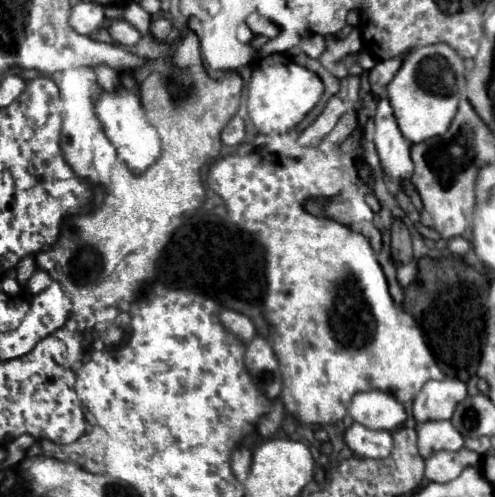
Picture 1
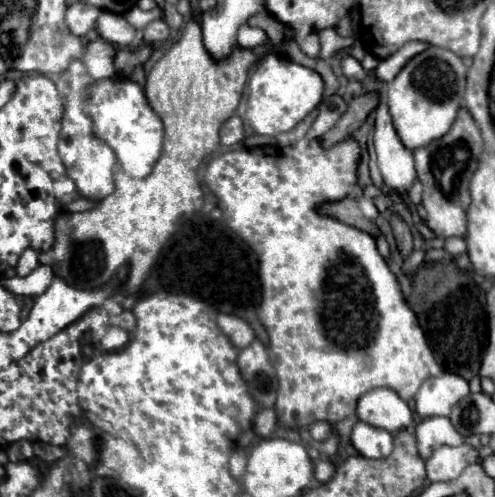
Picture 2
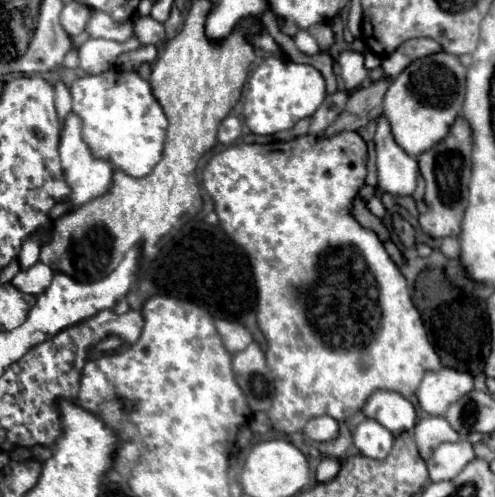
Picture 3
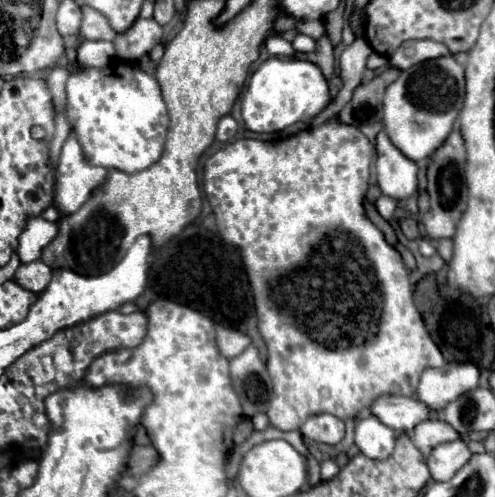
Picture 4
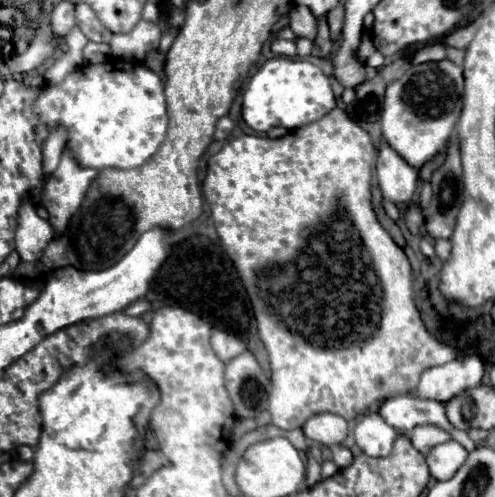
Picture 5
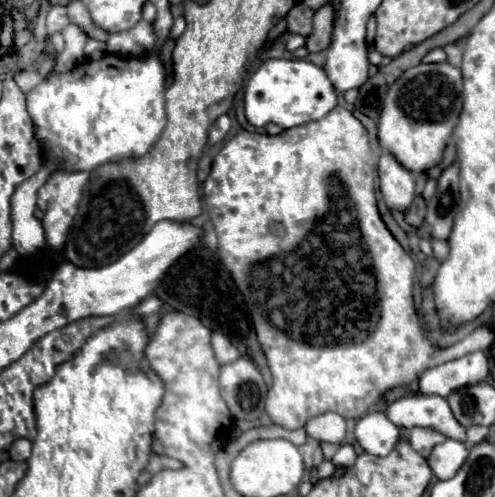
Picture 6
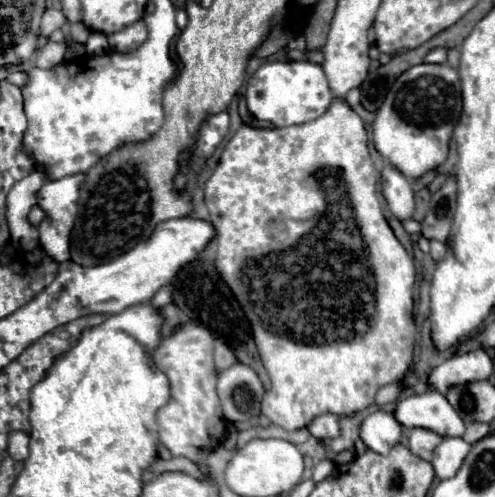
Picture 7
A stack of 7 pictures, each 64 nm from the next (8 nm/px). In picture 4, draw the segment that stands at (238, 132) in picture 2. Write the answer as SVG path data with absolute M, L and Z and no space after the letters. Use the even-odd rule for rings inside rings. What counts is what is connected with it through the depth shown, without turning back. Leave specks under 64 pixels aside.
M224 116L224 118L220 120L220 124L218 124L216 138L218 138L220 142L228 142L228 140L232 140L232 138L236 136L236 132L238 132L238 122L236 122L232 116Z

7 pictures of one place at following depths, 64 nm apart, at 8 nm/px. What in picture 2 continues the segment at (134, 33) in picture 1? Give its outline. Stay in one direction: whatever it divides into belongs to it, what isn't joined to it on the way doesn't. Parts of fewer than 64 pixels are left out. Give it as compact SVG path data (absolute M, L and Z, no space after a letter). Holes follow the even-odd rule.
M112 12L100 14L100 20L96 20L96 32L120 46L126 46L134 40L134 28L122 16Z

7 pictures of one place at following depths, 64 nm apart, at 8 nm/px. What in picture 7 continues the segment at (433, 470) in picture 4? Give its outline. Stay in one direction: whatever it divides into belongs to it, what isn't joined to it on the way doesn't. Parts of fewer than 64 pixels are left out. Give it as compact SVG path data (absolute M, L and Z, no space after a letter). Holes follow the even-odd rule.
M444 438L442 444L436 446L436 452L430 460L436 476L440 480L452 478L458 472L458 468L462 466L468 452L470 452L470 444L464 442L462 438Z

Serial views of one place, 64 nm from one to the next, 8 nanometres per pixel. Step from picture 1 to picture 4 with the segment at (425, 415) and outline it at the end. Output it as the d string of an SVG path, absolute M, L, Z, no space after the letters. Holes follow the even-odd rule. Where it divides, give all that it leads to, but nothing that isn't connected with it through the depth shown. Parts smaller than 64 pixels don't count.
M450 362L444 368L426 368L418 386L418 400L436 412L442 412L446 404L476 388L478 376L478 368L470 362Z

